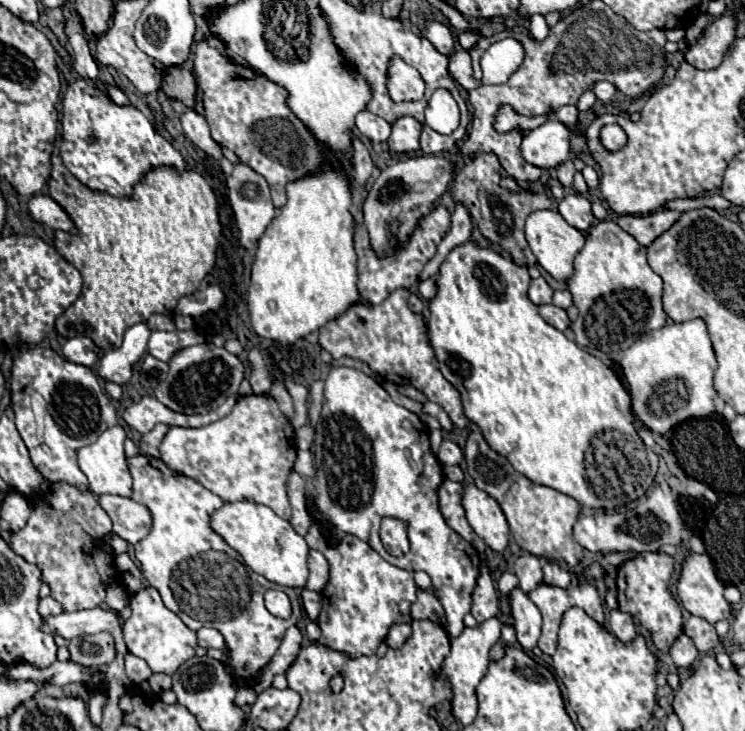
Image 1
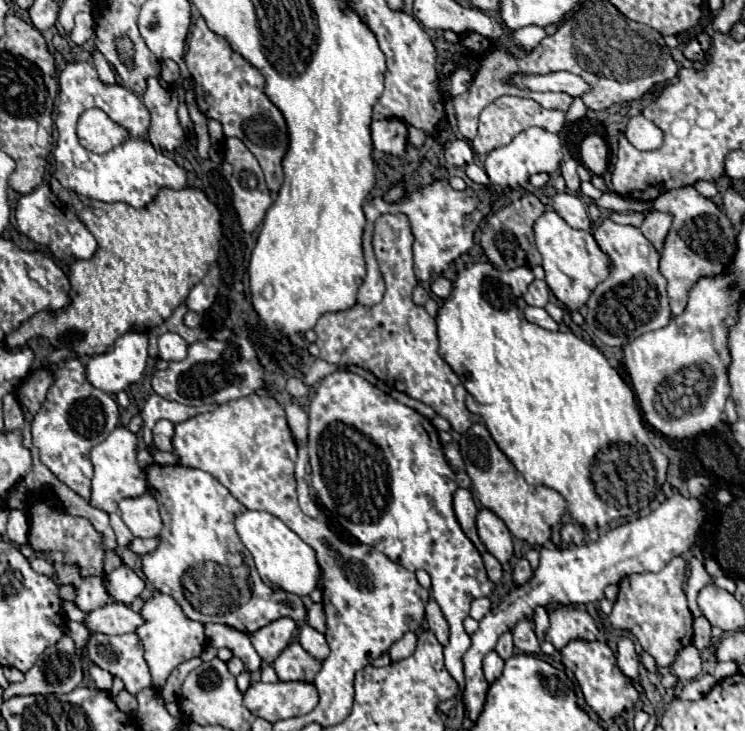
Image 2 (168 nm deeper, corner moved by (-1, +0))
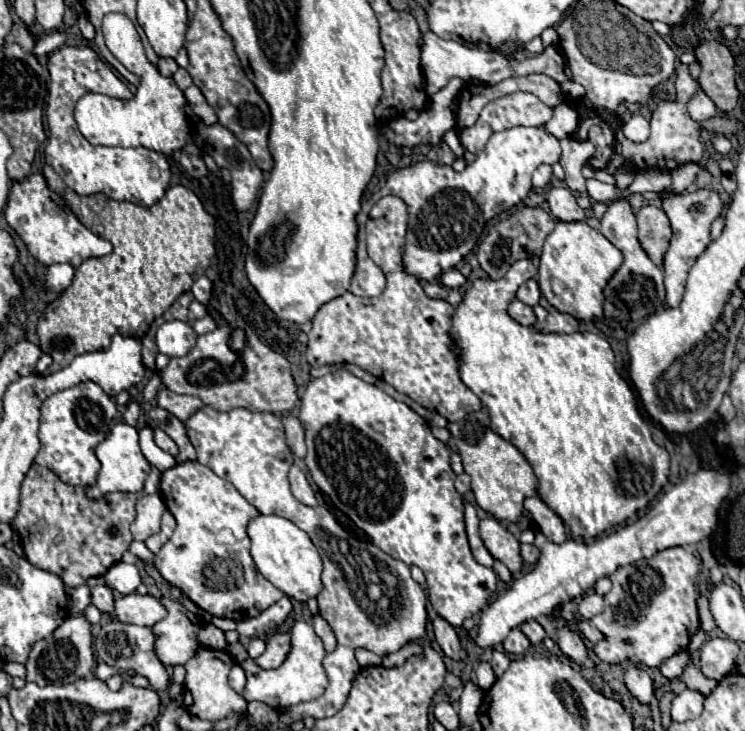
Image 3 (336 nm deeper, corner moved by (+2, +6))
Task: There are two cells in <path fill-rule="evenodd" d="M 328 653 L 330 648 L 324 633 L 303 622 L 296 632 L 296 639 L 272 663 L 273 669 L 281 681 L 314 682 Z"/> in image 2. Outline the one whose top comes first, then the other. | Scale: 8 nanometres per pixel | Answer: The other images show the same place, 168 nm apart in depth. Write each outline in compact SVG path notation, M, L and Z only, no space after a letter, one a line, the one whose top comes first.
M306 622L299 626L299 630L296 632L296 640L313 658L319 661L324 661L328 658L330 648L324 633L317 632L315 628L312 628Z
M294 639L283 649L272 665L281 681L314 682L322 661L313 658Z

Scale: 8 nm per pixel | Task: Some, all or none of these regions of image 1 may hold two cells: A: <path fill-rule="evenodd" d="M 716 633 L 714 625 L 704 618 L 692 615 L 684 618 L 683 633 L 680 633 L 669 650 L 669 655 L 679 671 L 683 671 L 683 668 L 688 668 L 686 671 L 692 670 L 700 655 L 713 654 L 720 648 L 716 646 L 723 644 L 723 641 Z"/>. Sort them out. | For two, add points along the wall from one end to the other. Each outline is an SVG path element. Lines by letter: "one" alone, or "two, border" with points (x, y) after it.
A: two, border (682, 633), (689, 637), (700, 654)

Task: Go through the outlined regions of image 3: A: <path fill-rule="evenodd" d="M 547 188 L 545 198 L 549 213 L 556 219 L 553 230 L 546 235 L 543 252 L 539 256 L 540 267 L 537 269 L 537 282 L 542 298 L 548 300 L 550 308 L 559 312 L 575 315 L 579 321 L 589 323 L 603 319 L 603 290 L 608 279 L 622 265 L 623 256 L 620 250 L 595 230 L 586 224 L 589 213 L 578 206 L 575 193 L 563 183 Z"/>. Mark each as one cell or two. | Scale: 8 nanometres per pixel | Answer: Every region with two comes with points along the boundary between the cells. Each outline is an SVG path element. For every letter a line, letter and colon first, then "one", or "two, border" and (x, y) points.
A: two, border (556, 220), (571, 221), (585, 221)

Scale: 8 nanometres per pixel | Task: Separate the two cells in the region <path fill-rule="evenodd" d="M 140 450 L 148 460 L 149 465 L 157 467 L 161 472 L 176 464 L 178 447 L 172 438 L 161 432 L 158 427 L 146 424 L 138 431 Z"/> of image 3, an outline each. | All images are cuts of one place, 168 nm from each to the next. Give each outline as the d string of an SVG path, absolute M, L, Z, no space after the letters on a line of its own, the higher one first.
M146 424L145 427L140 428L138 431L138 443L142 455L148 460L149 465L155 466L159 471L164 472L164 470L172 468L176 464L176 458L156 446L153 433L152 427Z
M152 427L152 432L154 432L153 439L158 448L164 452L170 453L174 457L178 455L178 447L174 441L172 441L172 438L161 432L158 427Z

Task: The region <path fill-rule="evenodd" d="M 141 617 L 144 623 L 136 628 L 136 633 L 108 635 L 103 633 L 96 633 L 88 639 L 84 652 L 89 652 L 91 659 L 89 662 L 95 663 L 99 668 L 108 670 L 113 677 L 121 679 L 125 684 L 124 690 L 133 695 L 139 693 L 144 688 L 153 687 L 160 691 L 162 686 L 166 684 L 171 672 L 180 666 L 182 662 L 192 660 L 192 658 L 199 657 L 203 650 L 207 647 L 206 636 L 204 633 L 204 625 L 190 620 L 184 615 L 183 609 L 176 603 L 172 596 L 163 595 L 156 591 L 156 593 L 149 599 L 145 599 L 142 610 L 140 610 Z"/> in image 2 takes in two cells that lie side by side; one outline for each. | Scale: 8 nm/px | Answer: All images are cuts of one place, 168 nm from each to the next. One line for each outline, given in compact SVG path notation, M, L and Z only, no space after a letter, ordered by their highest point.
M159 591L151 598L145 599L140 614L144 623L136 628L136 634L144 646L144 658L152 677L152 687L160 691L177 666L199 657L207 647L204 625L188 619L172 596L163 595Z
M96 633L88 639L85 651L91 656L89 662L121 679L127 692L136 695L140 690L152 687L152 677L144 658L144 646L136 633Z

